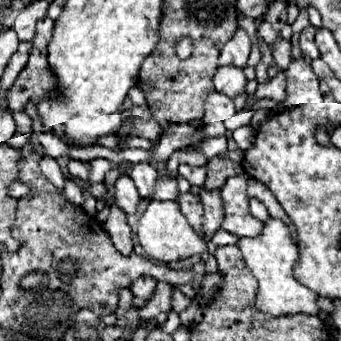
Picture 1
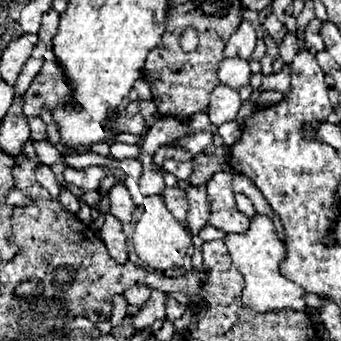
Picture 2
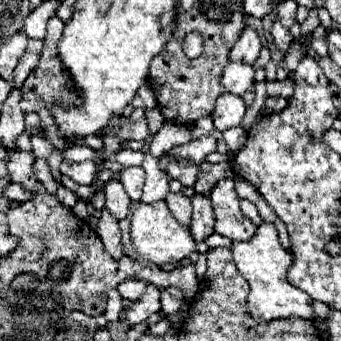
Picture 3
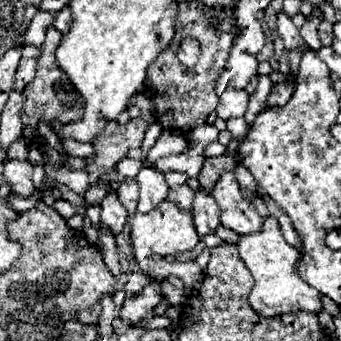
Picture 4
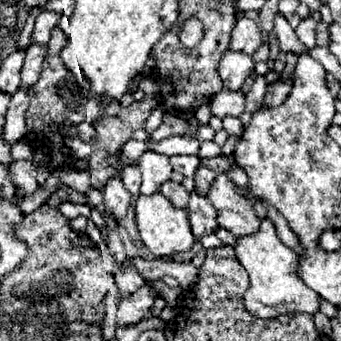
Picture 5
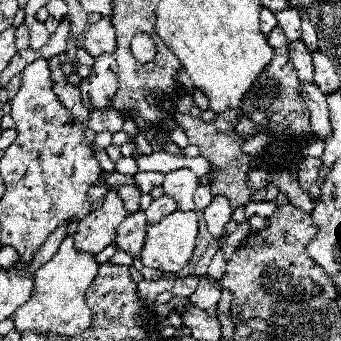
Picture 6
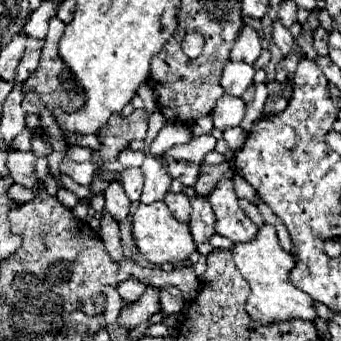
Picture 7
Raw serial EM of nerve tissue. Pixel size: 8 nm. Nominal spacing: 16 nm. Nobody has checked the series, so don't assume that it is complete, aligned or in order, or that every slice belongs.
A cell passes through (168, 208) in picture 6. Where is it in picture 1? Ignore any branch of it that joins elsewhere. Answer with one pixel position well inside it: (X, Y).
(193, 211)

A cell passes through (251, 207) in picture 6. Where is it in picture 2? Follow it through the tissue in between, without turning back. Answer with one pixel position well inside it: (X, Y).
(67, 200)

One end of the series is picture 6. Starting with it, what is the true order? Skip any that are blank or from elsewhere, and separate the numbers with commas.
6, 5, 4, 7, 3, 2, 1

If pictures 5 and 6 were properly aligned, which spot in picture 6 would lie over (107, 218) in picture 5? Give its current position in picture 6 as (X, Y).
(226, 234)

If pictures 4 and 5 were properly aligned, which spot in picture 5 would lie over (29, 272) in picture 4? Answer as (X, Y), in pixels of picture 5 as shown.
(34, 272)

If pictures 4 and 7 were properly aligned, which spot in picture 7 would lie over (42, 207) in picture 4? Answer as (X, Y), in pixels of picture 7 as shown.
(46, 198)

